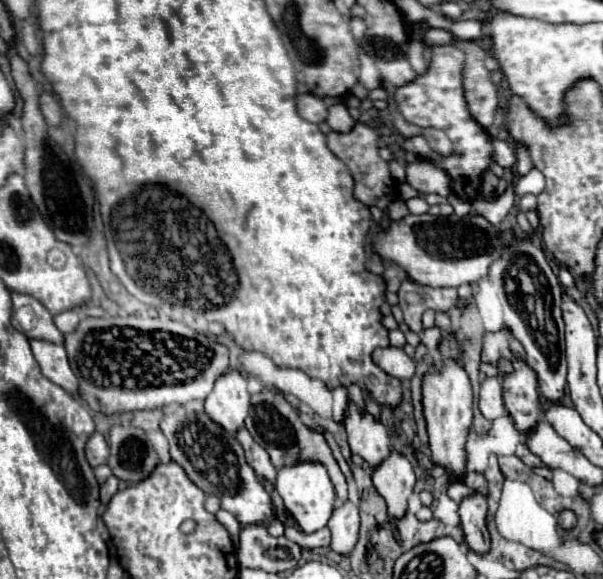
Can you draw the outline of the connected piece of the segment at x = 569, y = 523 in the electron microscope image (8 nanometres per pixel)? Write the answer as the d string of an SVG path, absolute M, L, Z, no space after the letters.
M563 510L557 520L559 520L559 528L563 528L563 530L573 530L577 524L577 518L571 510Z

